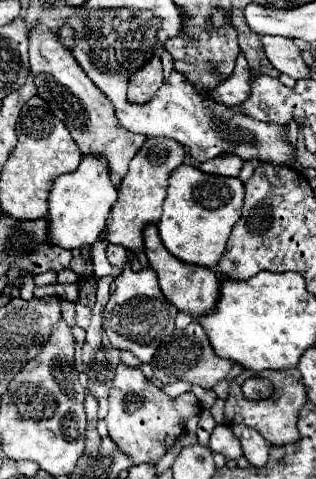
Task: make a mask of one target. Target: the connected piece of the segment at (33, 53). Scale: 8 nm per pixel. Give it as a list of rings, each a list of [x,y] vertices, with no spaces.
[[[35,24],[27,32],[29,38],[29,58],[31,58],[31,76],[37,84],[37,94],[51,106],[55,116],[69,128],[73,140],[81,148],[83,154],[99,152],[109,160],[109,170],[113,184],[121,184],[121,176],[125,176],[131,158],[145,144],[145,136],[133,134],[115,118],[113,106],[109,98],[87,78],[87,74],[79,68],[71,52],[57,40],[57,32],[49,30],[43,24]]]

